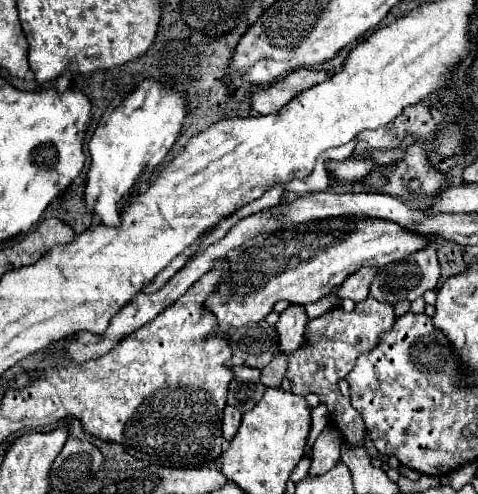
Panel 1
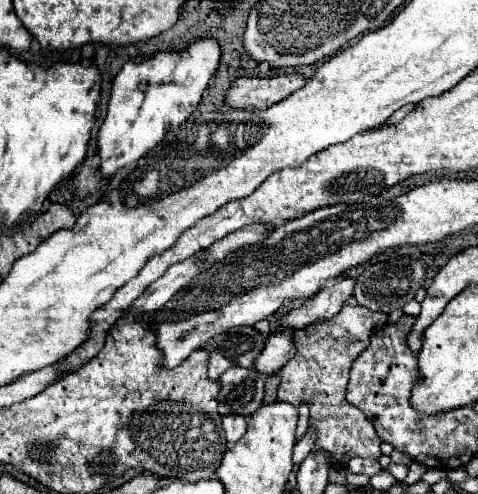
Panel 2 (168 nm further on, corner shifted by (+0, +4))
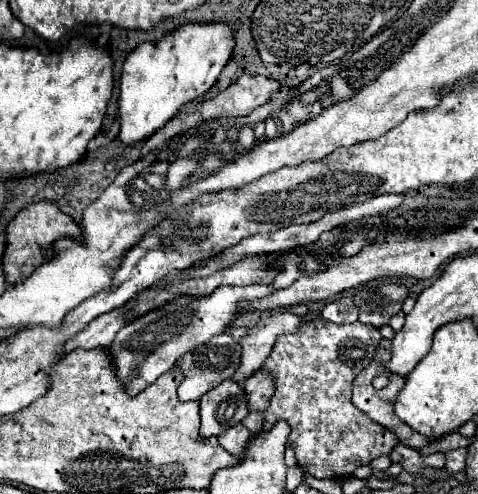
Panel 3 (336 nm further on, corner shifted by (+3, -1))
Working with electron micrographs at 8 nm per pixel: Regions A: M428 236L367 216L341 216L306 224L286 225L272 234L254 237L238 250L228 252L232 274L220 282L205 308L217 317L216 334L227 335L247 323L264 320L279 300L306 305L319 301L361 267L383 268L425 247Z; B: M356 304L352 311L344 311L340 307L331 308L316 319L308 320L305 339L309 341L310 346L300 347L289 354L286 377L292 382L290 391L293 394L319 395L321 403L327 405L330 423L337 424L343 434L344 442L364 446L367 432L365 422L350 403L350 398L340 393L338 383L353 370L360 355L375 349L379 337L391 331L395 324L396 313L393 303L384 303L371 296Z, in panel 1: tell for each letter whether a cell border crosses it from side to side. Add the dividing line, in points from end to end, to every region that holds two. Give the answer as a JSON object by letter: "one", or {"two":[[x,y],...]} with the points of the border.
{"A":"one","B":"one"}

